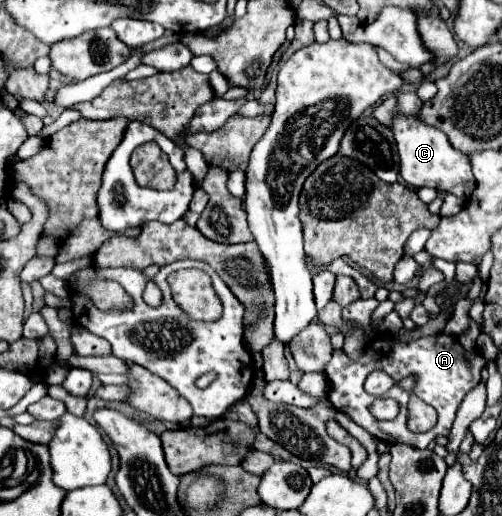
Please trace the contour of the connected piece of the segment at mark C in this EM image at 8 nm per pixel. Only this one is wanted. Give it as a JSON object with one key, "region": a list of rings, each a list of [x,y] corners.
{"region":[[[401,91],[395,97],[399,101],[399,111],[391,129],[401,157],[401,177],[407,181],[407,185],[415,189],[433,187],[443,193],[453,193],[461,199],[471,197],[471,191],[475,189],[475,177],[471,173],[469,155],[453,149],[443,131],[437,131],[417,119],[417,111],[421,109],[423,101],[415,93]]]}

